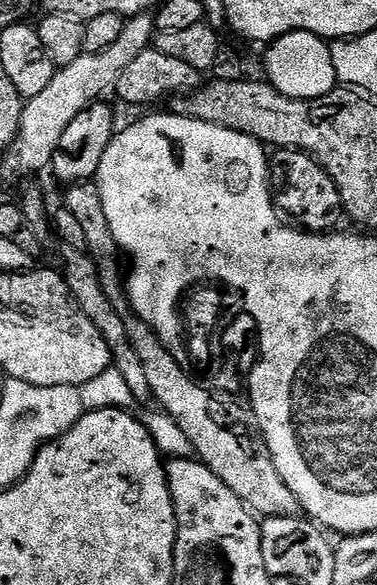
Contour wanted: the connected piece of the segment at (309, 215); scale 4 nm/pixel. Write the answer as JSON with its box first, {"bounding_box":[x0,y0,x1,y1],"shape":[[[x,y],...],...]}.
{"bounding_box":[269,148,344,233],"shape":[[[279,148],[278,153],[269,158],[270,183],[274,203],[295,226],[312,233],[329,233],[339,228],[338,220],[343,220],[344,210],[340,191],[328,175],[328,171],[311,153],[304,149]]]}

